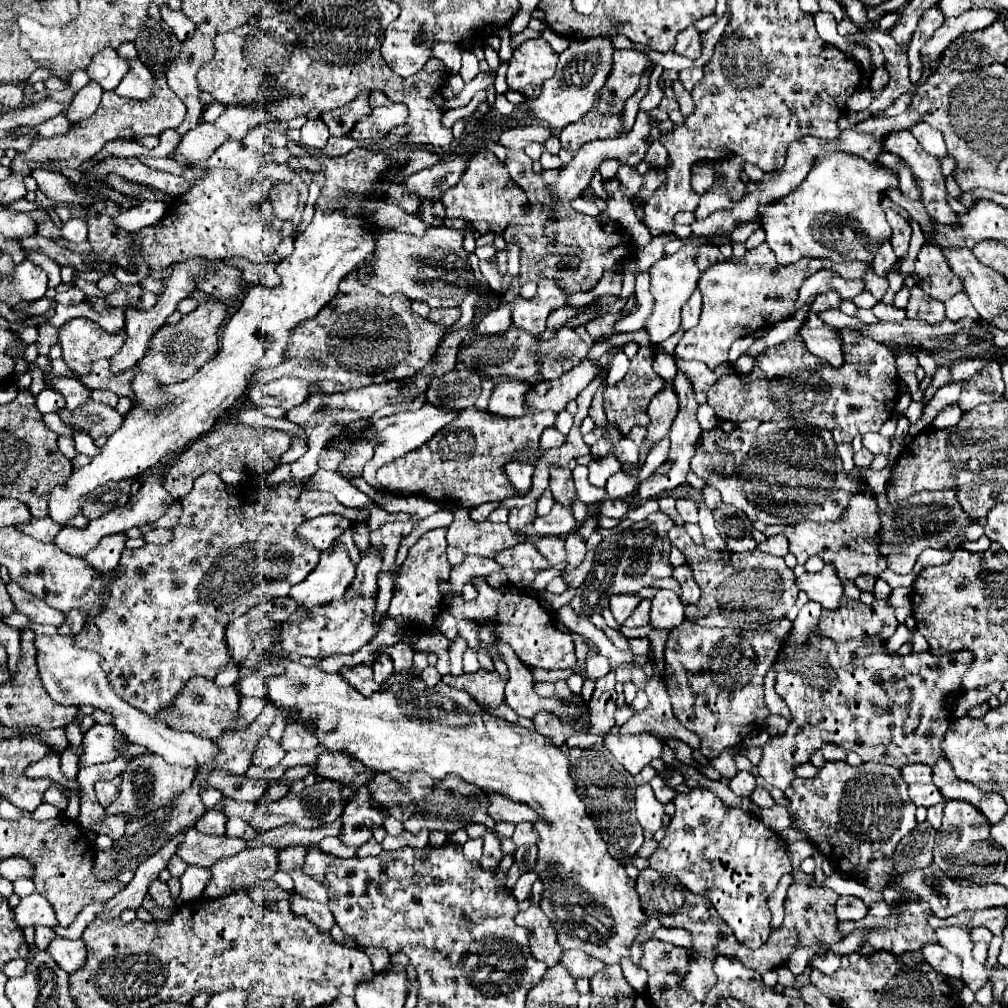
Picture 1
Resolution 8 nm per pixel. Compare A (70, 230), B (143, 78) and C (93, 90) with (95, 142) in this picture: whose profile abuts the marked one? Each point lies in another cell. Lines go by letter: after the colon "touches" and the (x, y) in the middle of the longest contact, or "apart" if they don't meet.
A: apart
B: touches (136, 100)
C: touches (93, 112)

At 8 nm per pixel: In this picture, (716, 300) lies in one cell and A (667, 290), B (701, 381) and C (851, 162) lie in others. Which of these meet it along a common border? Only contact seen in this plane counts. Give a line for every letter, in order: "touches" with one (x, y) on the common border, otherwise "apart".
A: touches (698, 278)
B: touches (694, 360)
C: touches (777, 259)

